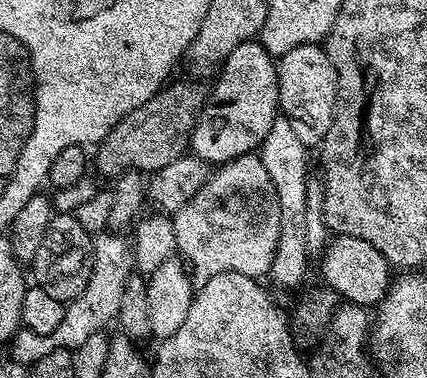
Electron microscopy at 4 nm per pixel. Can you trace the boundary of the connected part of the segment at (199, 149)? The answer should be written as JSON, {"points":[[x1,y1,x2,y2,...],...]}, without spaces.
{"points":[[251,40,232,48,217,71,218,79,206,107,198,114,198,122,190,137,193,157,207,164,230,162,261,147,272,120,279,117,278,68,275,59,263,48,261,41]]}

